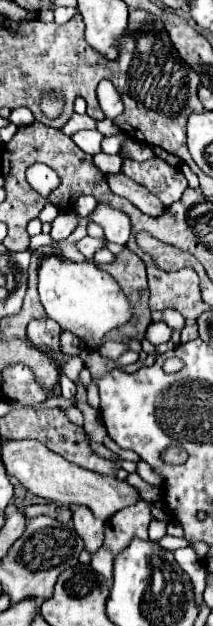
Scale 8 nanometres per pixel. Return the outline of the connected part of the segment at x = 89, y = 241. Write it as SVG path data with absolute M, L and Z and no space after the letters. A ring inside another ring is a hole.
M83 237L79 243L77 243L77 249L87 257L87 259L93 259L93 255L97 253L97 251L101 251L103 247L107 245L107 239L105 237L99 237L99 239L95 239L95 237Z

